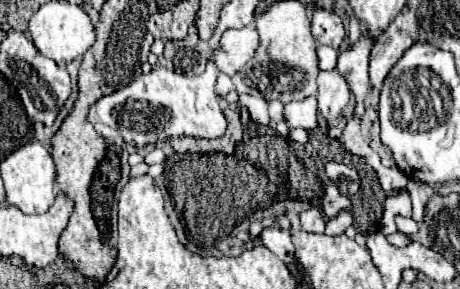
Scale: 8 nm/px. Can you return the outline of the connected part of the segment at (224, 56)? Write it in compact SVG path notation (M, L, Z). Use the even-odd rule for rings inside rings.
M253 27L227 29L219 39L219 45L211 51L211 59L221 73L235 75L253 57L257 45L259 35Z

